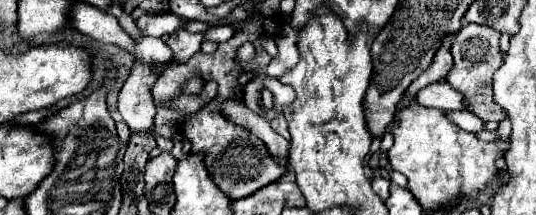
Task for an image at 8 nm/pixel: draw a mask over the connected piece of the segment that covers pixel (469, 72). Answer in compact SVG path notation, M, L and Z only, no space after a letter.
M467 24L459 30L459 34L455 36L455 42L451 46L451 54L453 54L453 68L451 72L447 74L447 82L465 96L467 100L467 108L469 112L477 114L481 120L489 122L489 120L505 120L507 114L505 110L495 102L493 98L493 90L489 88L491 86L491 80L493 80L493 74L495 70L501 66L503 62L503 54L499 50L499 36L497 30L489 30L489 26L481 26L481 24Z

